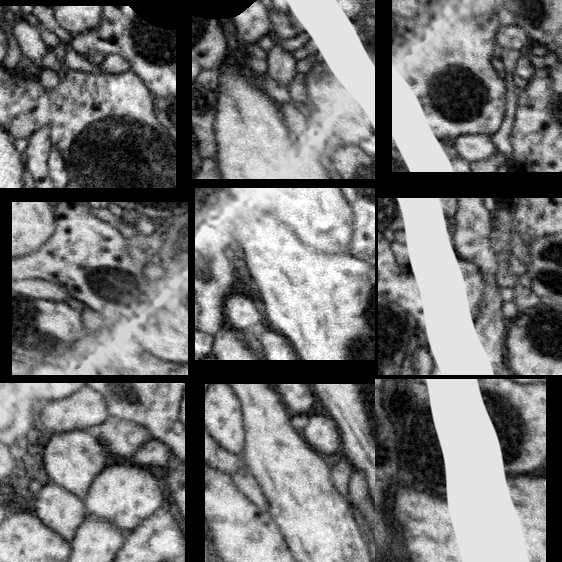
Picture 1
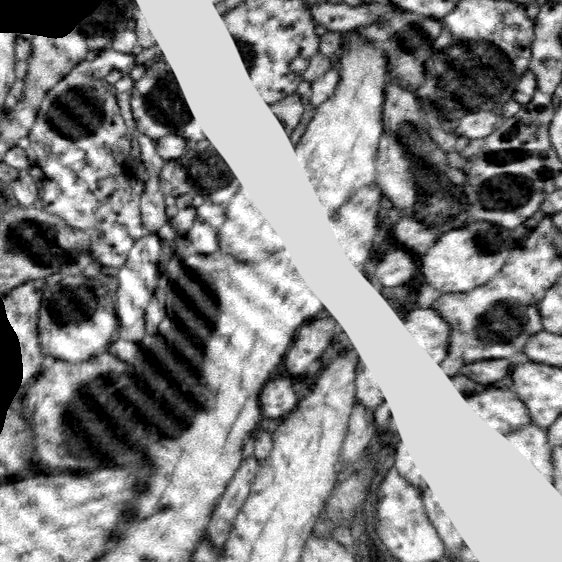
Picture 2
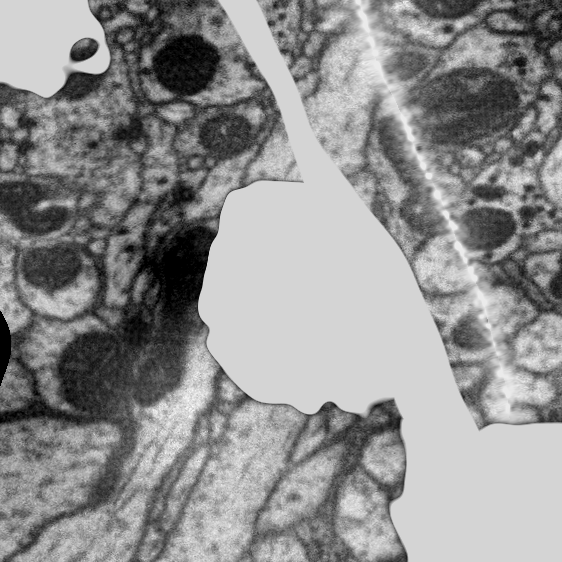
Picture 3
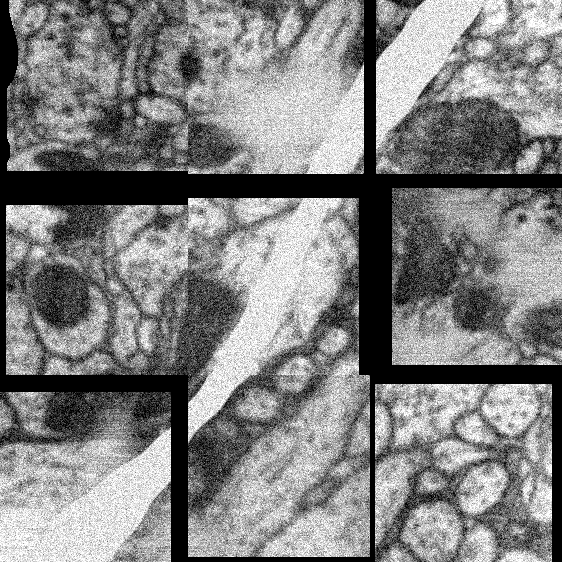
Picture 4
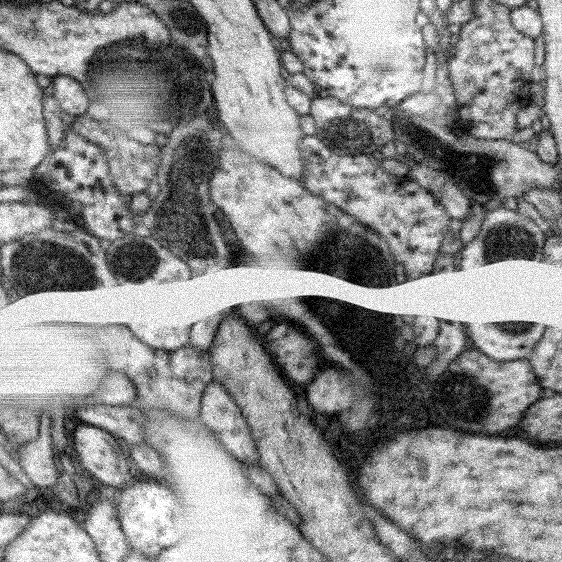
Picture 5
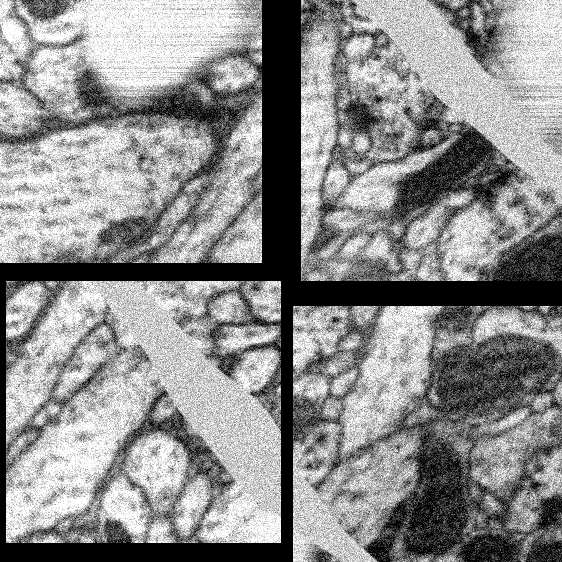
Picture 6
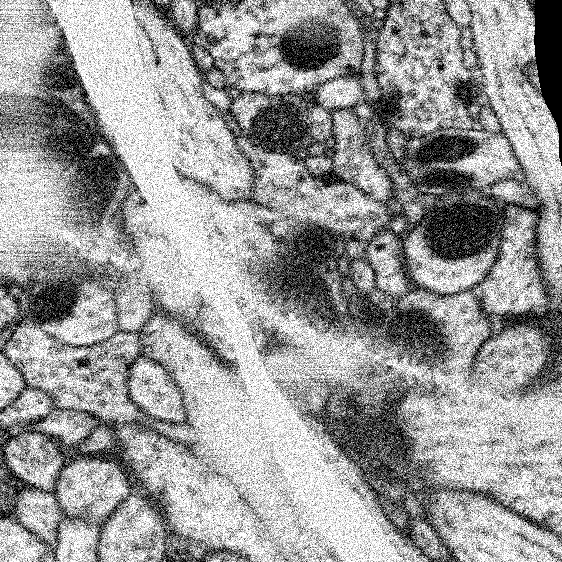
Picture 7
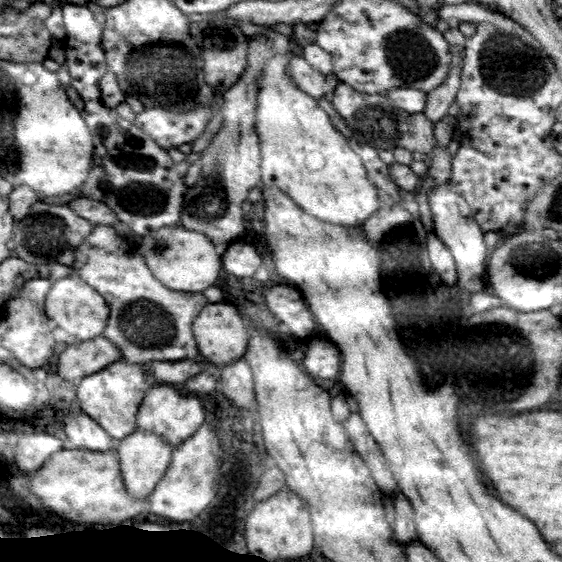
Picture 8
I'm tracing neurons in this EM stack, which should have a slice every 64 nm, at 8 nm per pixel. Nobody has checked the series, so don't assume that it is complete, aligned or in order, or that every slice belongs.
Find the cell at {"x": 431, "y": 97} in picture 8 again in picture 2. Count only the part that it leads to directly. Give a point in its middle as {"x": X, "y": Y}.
{"x": 153, "y": 203}

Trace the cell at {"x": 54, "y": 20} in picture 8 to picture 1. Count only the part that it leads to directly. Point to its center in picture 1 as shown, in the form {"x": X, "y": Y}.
{"x": 28, "y": 37}

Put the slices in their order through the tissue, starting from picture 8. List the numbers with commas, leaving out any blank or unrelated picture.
8, 2, 3, 1, 7, 4, 5, 6

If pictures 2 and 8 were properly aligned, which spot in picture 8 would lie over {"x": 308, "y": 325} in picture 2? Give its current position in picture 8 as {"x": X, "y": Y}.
{"x": 291, "y": 289}

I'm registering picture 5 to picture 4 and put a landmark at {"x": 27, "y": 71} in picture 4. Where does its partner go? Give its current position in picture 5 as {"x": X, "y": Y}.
{"x": 530, "y": 73}

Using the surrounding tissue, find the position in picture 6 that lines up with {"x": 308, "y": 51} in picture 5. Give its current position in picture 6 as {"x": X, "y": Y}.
{"x": 336, "y": 325}

